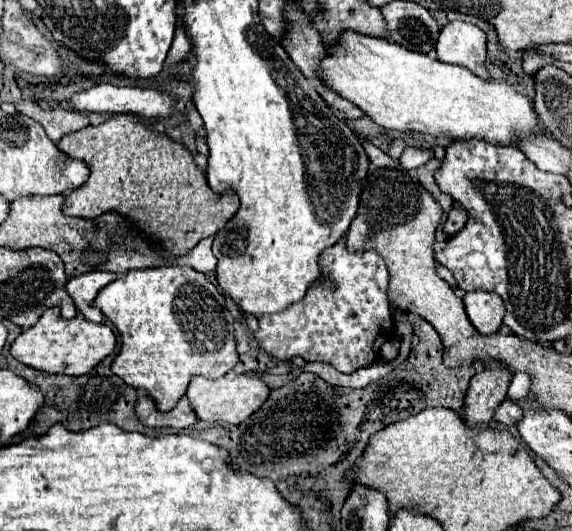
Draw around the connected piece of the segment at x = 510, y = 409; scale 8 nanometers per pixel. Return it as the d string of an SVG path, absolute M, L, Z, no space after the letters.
M504 400L504 404L498 406L498 410L494 414L494 420L496 422L502 422L506 426L514 426L514 422L518 422L520 416L522 416L522 408L516 402Z

